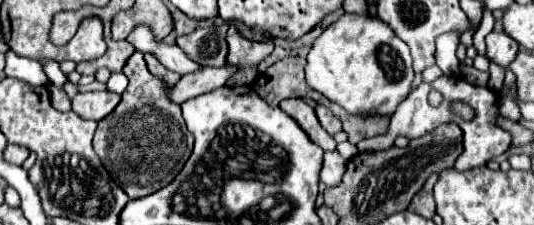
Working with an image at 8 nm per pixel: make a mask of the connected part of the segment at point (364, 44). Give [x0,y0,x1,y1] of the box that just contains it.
[306,16,414,116]

